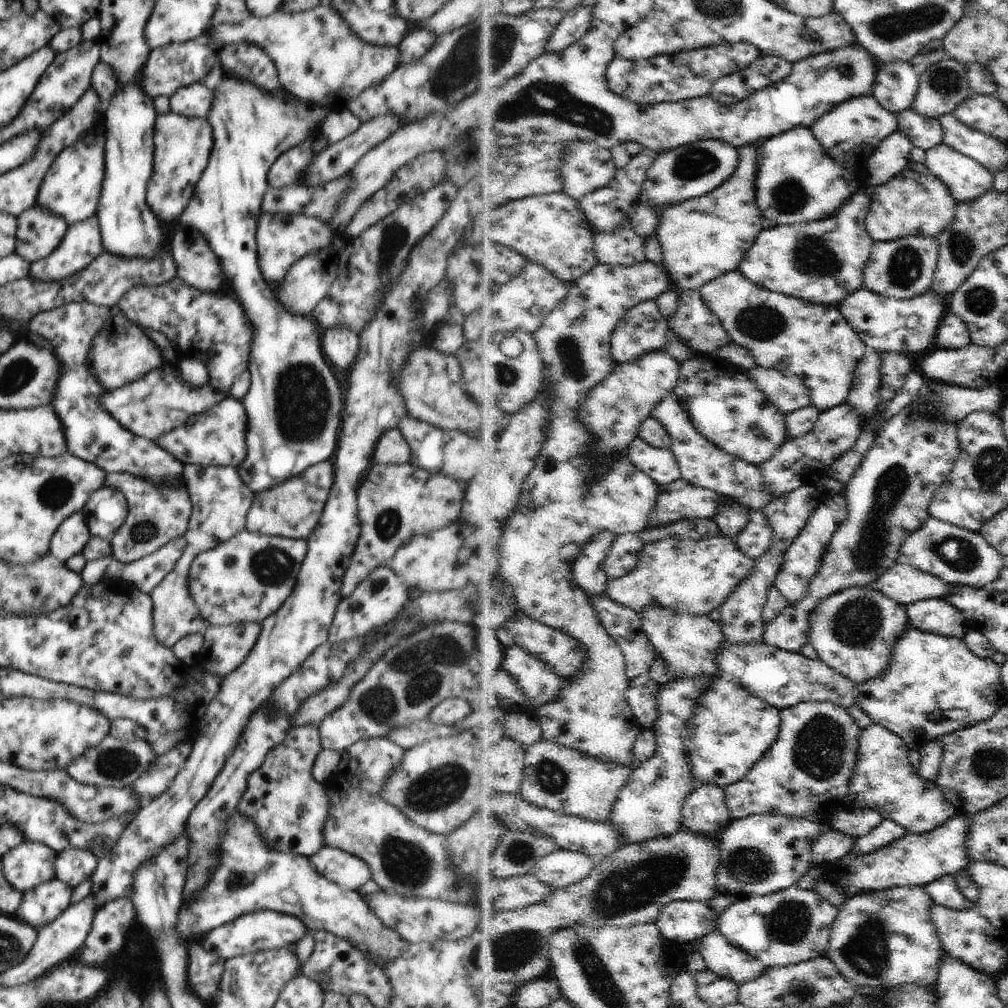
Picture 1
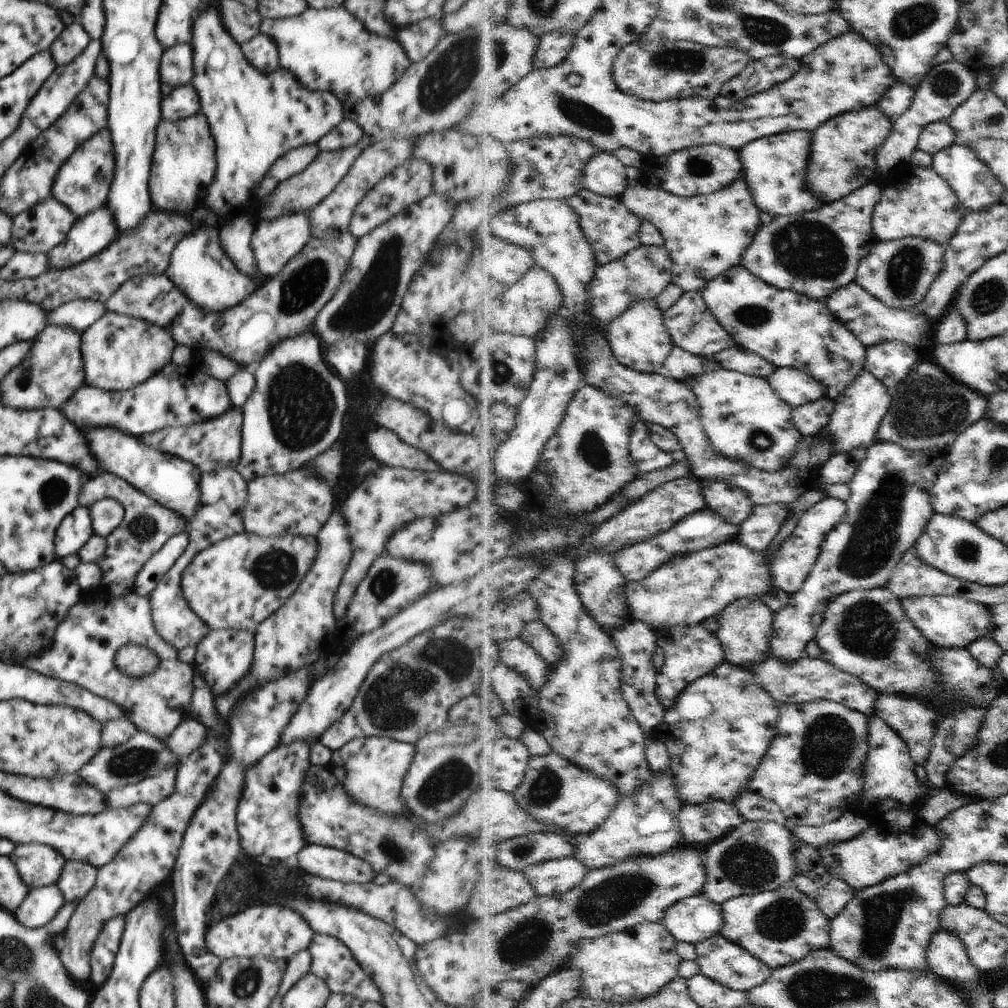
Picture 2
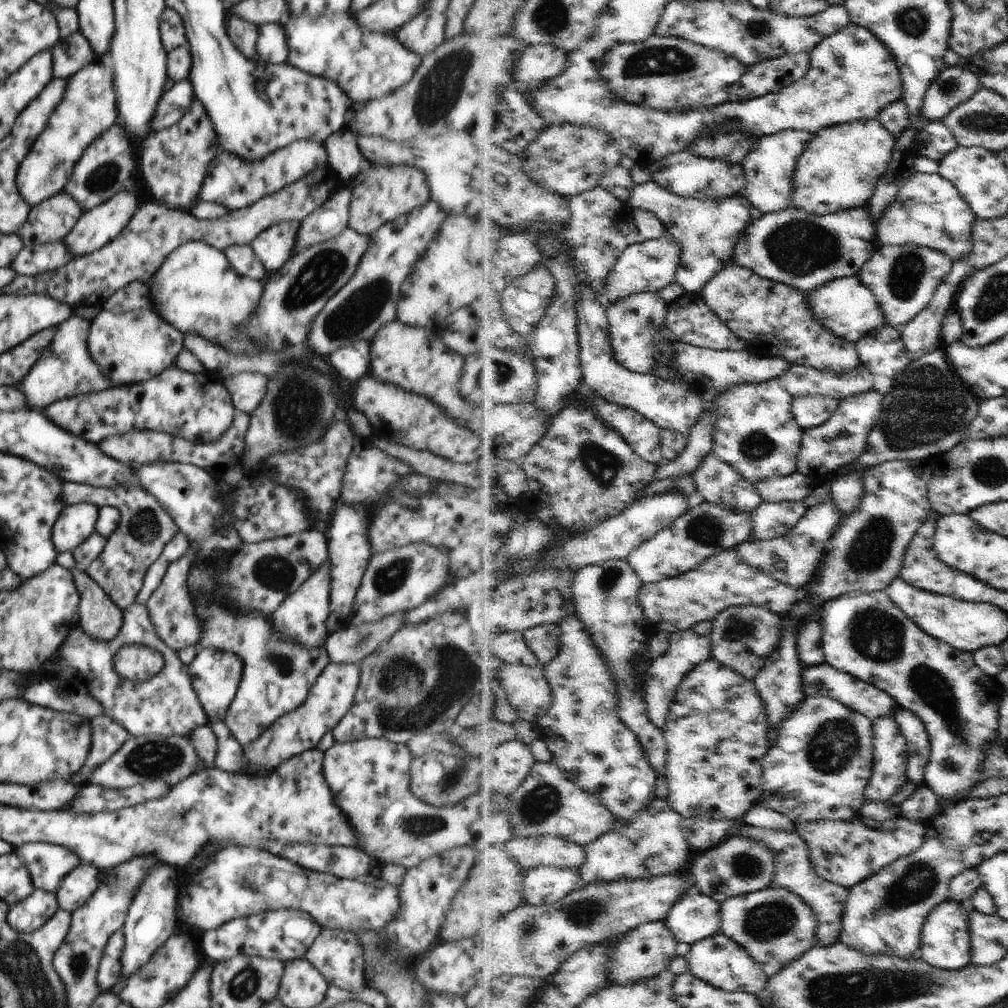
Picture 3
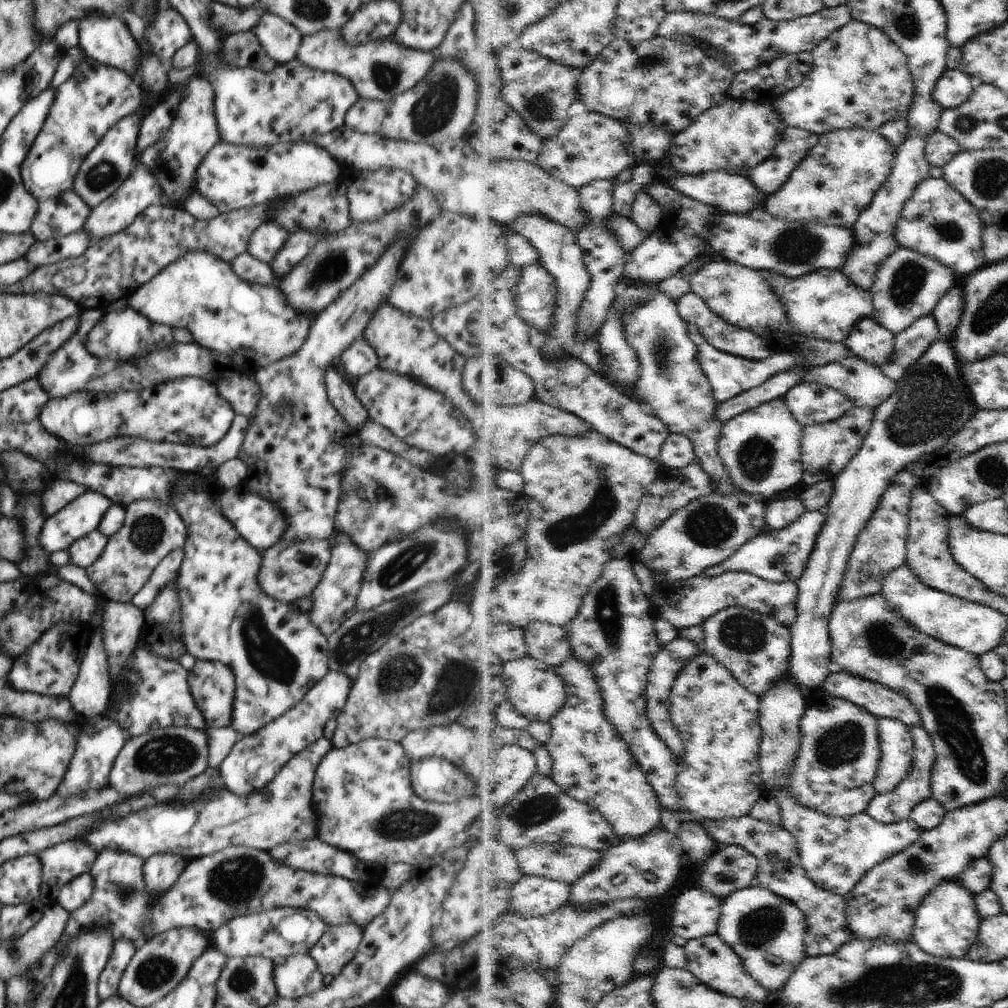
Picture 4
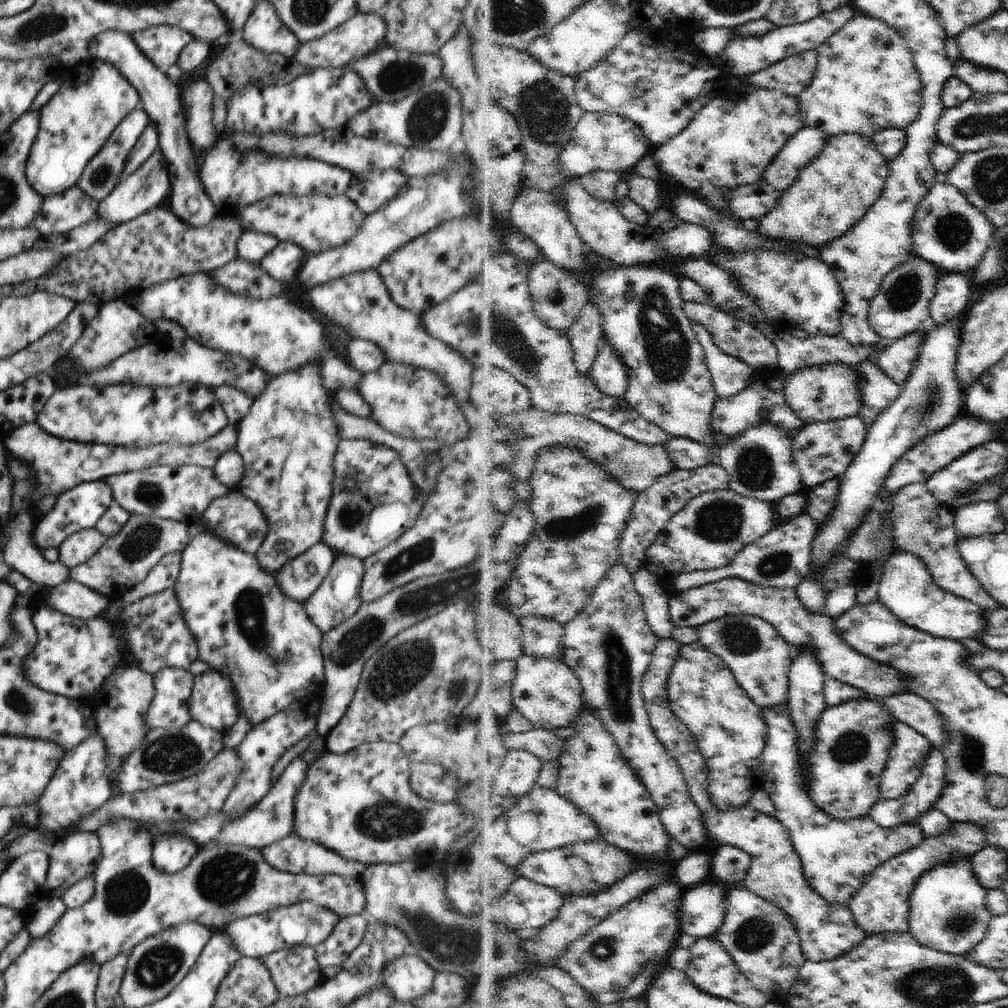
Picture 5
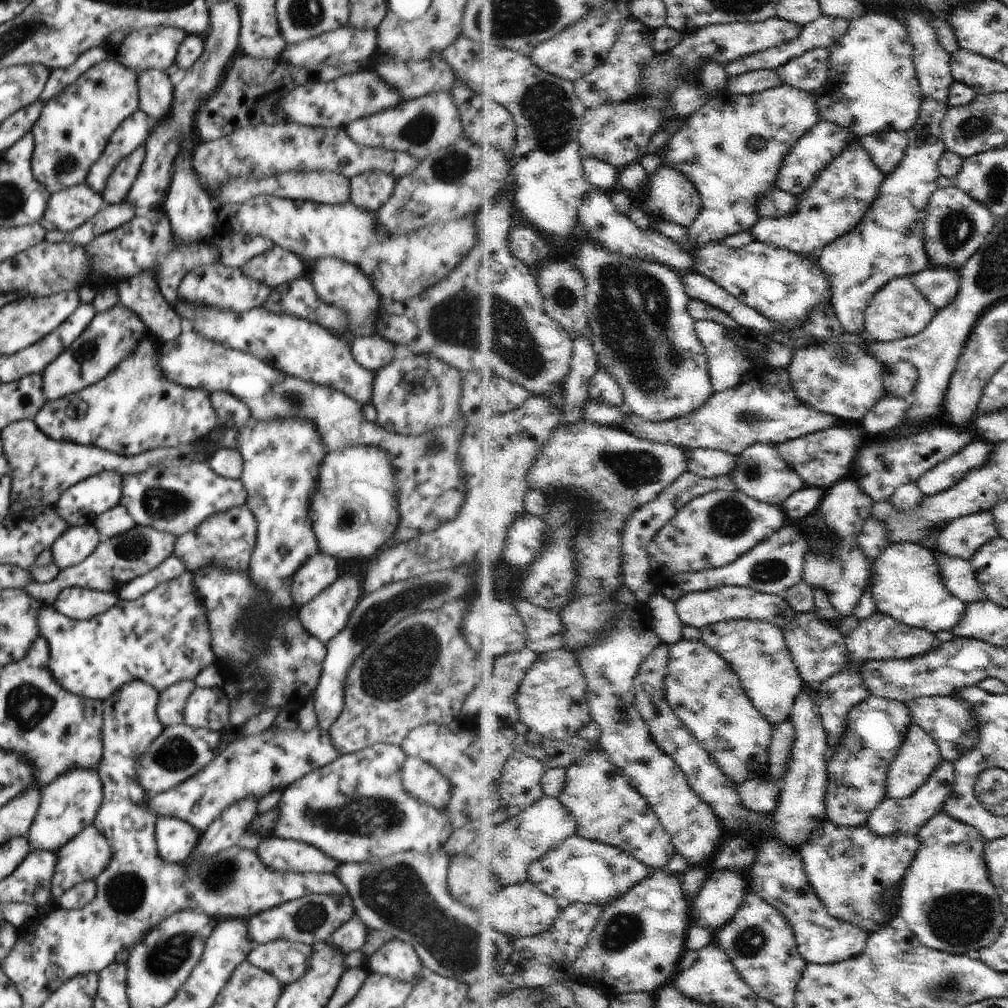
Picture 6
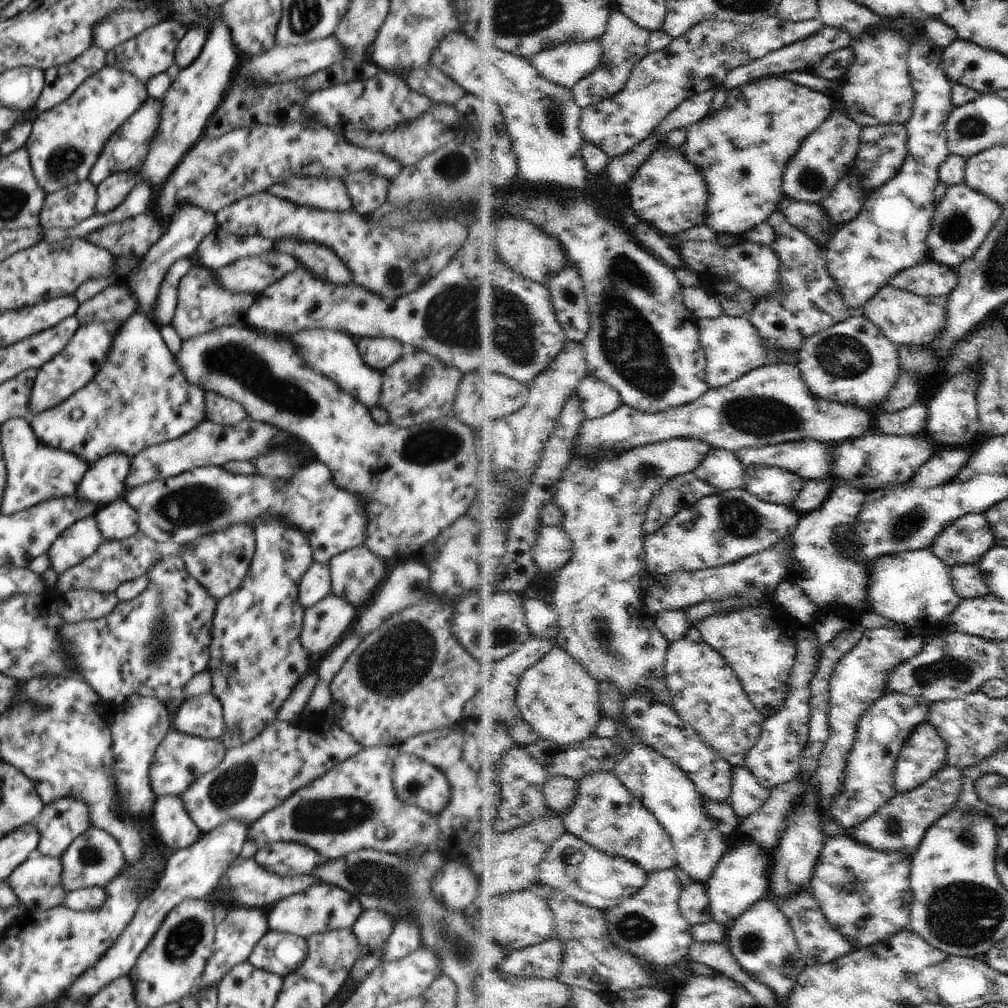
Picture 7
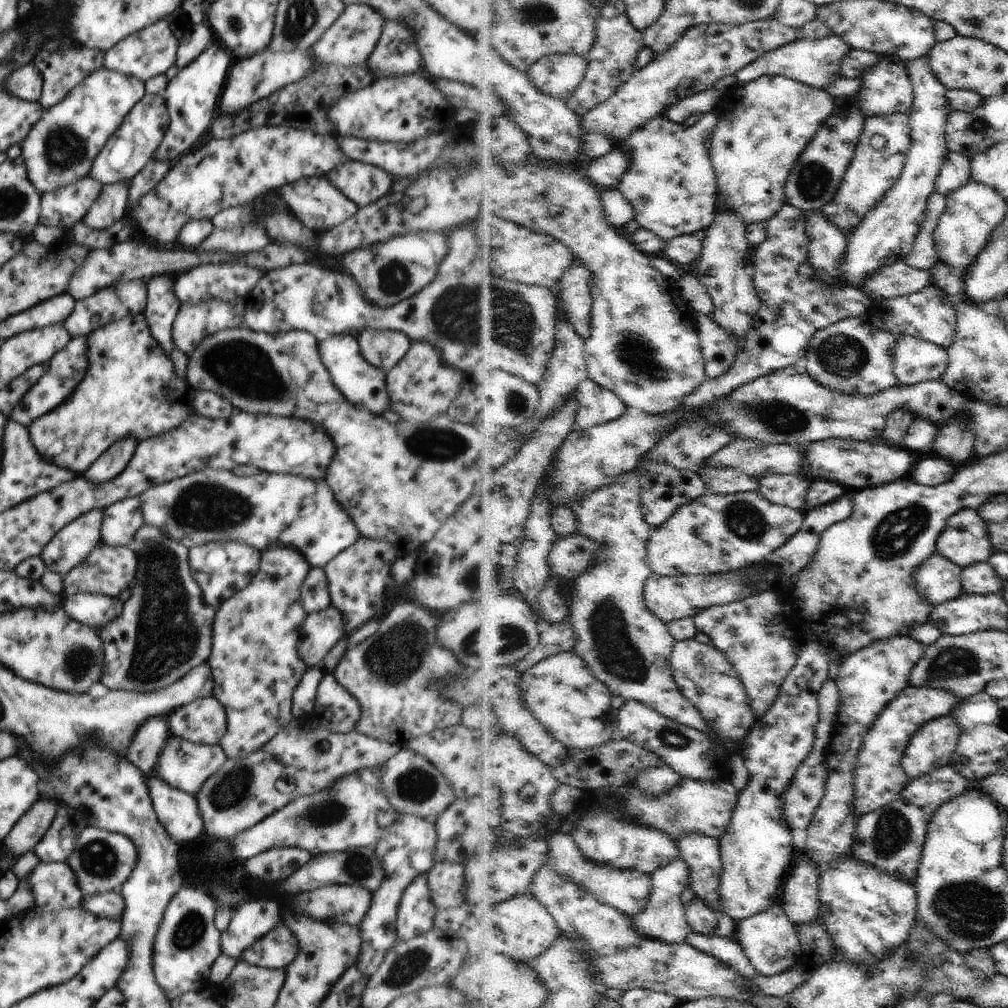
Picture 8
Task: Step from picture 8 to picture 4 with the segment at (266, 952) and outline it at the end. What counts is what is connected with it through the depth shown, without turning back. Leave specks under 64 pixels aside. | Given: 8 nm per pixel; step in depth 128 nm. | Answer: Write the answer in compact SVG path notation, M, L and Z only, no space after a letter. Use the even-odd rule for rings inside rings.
M296 954L273 962L273 980L277 995L288 1000L310 996L325 986L323 975L310 954Z

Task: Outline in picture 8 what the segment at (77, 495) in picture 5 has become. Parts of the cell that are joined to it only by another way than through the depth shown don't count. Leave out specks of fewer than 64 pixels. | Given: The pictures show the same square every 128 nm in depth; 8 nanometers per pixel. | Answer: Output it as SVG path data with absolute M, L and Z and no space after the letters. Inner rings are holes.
M122 438L120 442L114 442L83 475L93 483L112 480L126 468L136 447L134 438Z

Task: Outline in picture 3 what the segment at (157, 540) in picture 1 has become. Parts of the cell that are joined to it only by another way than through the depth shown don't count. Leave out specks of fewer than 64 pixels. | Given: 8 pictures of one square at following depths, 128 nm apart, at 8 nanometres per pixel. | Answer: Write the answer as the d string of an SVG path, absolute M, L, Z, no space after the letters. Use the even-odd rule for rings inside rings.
M63 482L59 493L64 505L88 502L98 508L108 506L116 508L121 515L117 530L107 539L103 552L85 571L97 586L124 611L129 608L142 589L148 568L160 557L168 542L179 532L178 526L170 515L158 503L158 500L137 484L118 489L102 489L86 484Z

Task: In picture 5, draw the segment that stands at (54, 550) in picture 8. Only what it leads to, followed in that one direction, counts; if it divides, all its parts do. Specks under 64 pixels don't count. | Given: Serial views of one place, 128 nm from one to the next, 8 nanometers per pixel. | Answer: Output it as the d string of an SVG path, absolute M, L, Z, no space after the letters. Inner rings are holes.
M94 527L84 529L67 536L58 548L59 561L69 569L92 558L106 542L107 537Z

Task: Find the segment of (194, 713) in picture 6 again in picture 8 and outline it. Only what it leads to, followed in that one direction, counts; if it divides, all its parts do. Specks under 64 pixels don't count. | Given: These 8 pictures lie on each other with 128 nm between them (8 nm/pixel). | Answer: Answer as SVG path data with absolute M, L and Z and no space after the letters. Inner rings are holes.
M213 695L196 699L167 716L170 734L205 745L218 745L227 731L225 708Z

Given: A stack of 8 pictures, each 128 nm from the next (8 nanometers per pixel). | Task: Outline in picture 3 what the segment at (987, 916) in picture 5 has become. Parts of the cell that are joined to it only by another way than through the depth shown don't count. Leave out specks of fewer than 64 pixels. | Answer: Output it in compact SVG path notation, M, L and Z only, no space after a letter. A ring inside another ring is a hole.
M950 898L936 906L926 920L923 928L923 945L920 955L932 966L941 970L957 970L971 963L971 930L968 928L969 903L954 902Z

